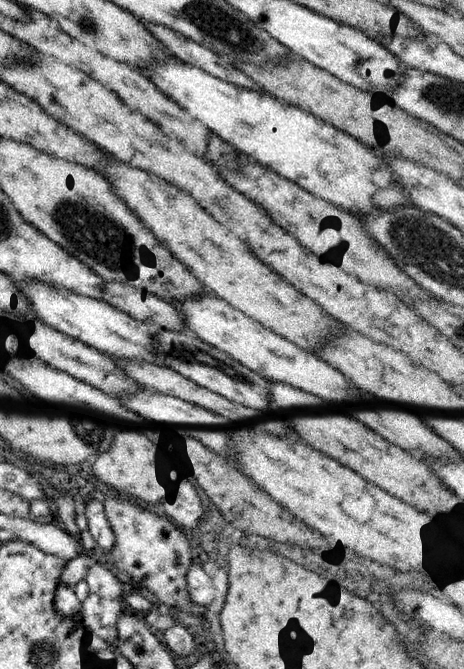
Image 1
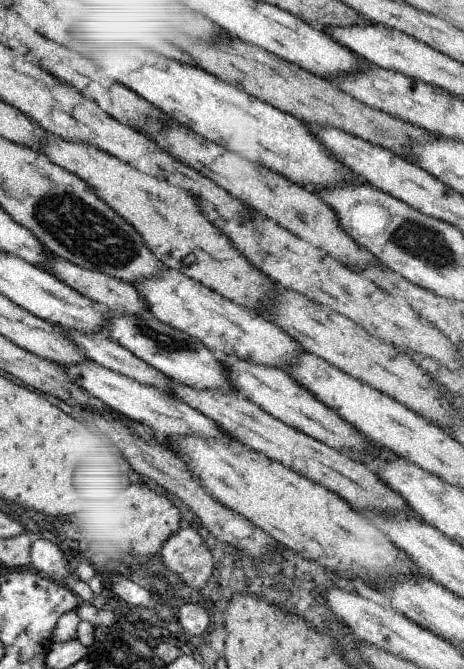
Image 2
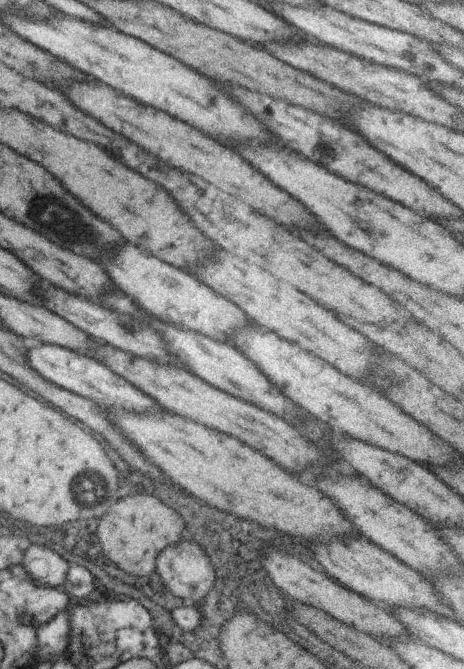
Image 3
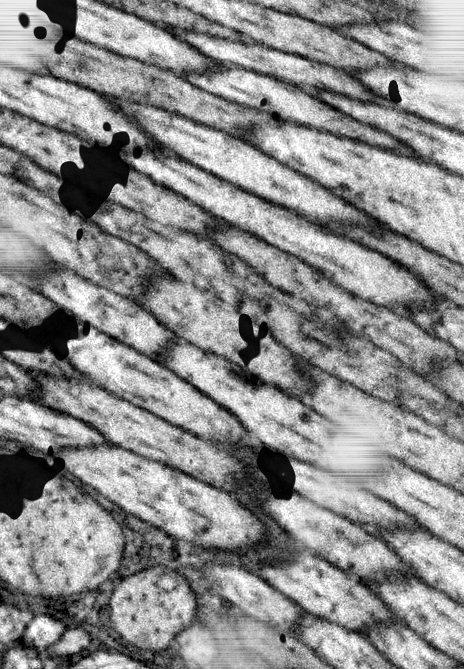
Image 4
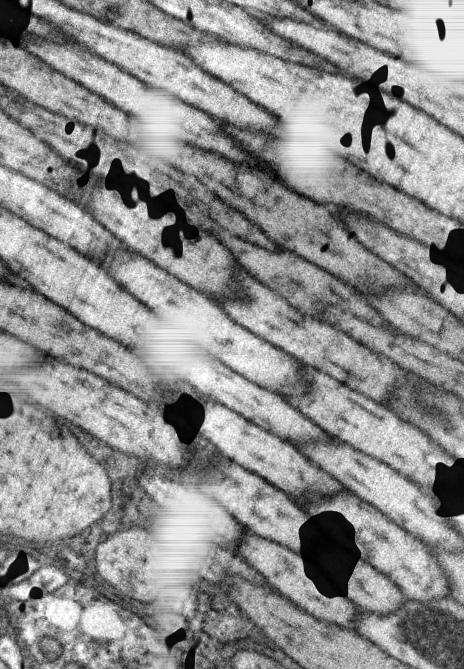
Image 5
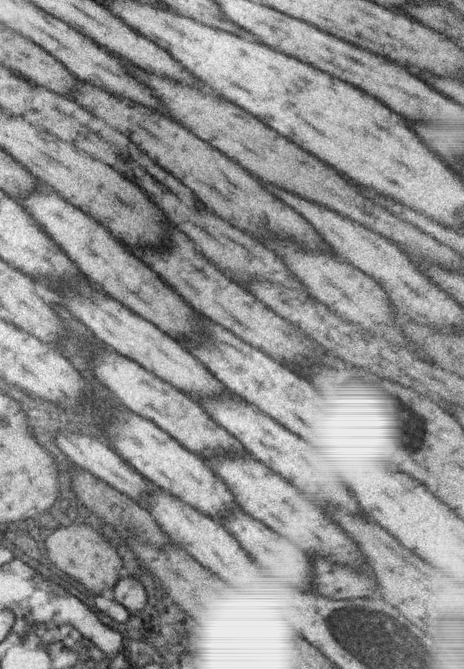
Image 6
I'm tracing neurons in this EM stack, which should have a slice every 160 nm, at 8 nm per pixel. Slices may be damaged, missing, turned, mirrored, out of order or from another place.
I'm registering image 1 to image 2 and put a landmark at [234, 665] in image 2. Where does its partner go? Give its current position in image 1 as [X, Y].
[234, 635]

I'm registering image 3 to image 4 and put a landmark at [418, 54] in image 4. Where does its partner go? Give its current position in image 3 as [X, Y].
[430, 7]

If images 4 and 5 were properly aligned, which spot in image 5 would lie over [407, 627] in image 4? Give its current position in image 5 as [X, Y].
[393, 579]

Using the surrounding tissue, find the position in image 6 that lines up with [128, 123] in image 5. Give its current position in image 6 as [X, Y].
[113, 105]

